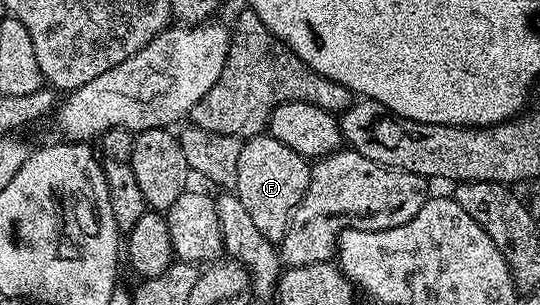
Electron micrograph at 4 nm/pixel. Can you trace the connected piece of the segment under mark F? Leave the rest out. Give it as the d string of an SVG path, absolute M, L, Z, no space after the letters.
M269 133L253 135L243 142L234 191L244 204L244 210L251 215L253 223L260 228L260 233L264 233L264 237L268 237L275 245L281 244L292 213L306 196L310 168L311 164L300 153L296 153L296 149L288 149L284 141Z

